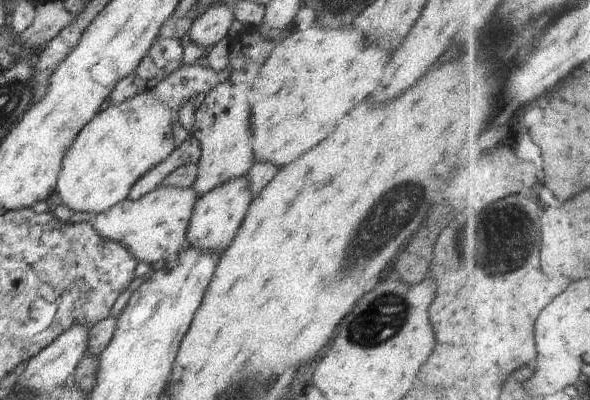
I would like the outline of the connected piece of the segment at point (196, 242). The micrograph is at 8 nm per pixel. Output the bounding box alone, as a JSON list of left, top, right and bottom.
[186,176,253,256]

